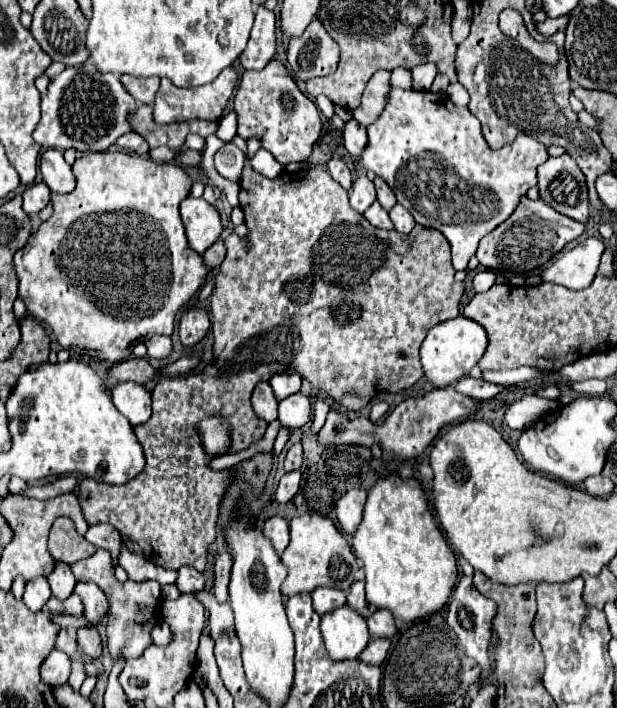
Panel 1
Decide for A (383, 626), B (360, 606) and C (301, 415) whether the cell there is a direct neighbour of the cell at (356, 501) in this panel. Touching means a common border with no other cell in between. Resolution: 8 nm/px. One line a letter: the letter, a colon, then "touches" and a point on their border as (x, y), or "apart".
A: touches (389, 611)
B: touches (366, 597)
C: apart

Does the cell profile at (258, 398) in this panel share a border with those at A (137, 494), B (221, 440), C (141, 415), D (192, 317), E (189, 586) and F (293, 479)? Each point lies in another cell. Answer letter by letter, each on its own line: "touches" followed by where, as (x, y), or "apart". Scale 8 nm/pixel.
A: touches (252, 405)
B: apart
C: apart
D: apart
E: apart
F: apart

